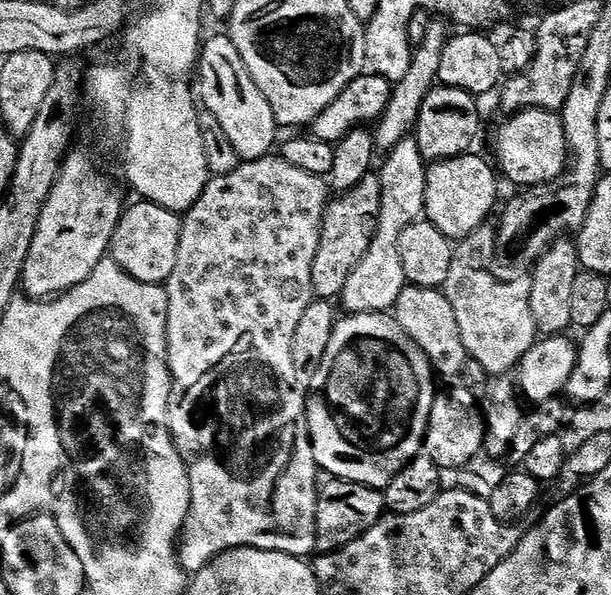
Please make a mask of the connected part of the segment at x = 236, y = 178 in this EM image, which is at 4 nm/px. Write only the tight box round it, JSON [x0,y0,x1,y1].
[166,156,330,572]

